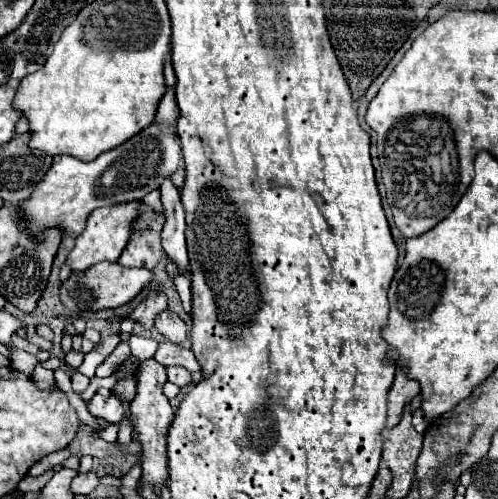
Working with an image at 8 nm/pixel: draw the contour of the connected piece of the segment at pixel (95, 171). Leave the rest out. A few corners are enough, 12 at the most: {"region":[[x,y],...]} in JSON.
{"region":[[169,123],[93,161],[61,155],[23,203],[79,235],[93,209],[143,199],[179,169]]}

